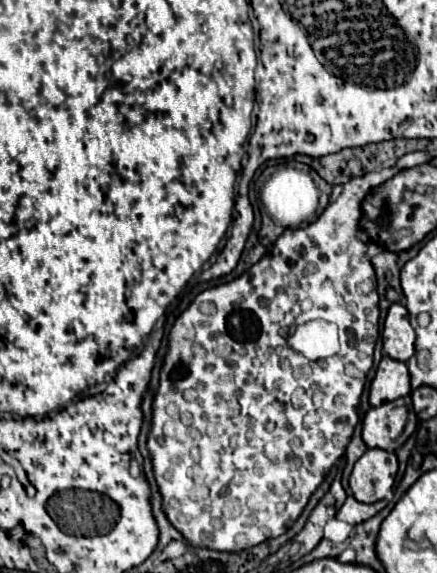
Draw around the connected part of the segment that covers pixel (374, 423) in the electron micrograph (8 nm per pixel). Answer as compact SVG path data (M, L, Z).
M400 397L396 401L388 401L380 407L372 407L362 423L362 441L366 443L368 449L384 449L384 451L396 451L414 431L416 431L418 419L412 409L412 399L410 397Z

